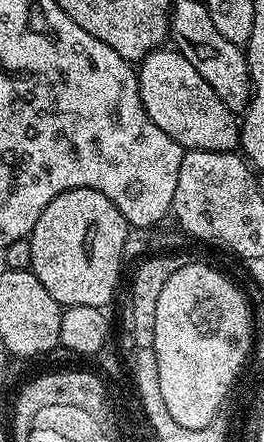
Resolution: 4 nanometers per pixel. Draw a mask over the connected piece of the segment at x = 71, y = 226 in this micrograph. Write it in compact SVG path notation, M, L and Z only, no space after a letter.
M76 188L56 196L44 208L30 234L30 269L52 292L57 302L68 306L109 307L122 274L122 249L126 246L128 223L104 196L88 188Z

